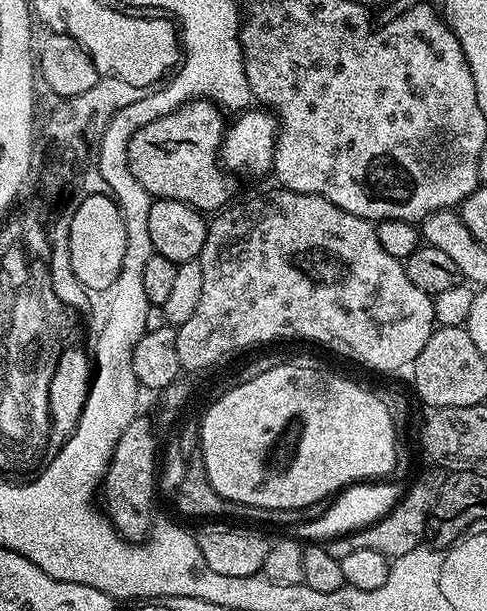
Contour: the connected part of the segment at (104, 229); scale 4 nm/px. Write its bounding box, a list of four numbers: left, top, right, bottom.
[68,193,128,292]

